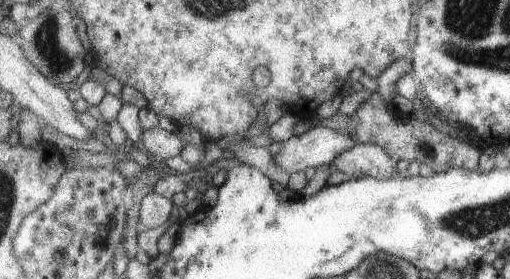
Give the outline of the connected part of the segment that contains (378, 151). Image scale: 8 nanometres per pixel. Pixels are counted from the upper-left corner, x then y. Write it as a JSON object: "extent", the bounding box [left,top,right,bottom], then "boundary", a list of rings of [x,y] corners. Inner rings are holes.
{"extent":[334,143,396,179],"boundary":[[[357,143],[346,151],[340,152],[334,160],[334,168],[350,176],[370,176],[376,179],[390,179],[394,174],[396,162],[377,144]]]}

